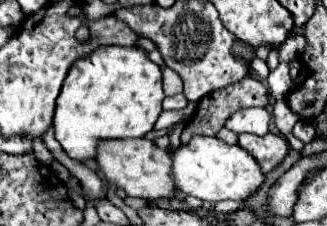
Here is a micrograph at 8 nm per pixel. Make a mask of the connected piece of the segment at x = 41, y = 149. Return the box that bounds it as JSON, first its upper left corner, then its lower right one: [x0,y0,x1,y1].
[32,138,54,166]

